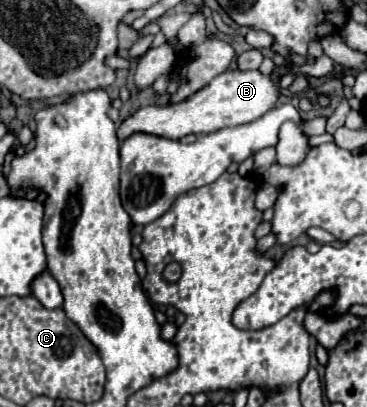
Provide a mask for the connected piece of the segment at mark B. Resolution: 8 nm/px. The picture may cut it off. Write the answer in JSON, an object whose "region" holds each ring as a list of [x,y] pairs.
{"region":[[[232,68],[216,76],[208,86],[194,92],[188,100],[174,106],[144,106],[134,116],[126,118],[118,128],[118,138],[124,140],[134,132],[156,134],[164,138],[178,140],[188,134],[210,134],[226,126],[238,126],[252,122],[266,114],[280,98],[278,82],[272,80],[270,74],[262,74],[260,70],[238,70]]]}

